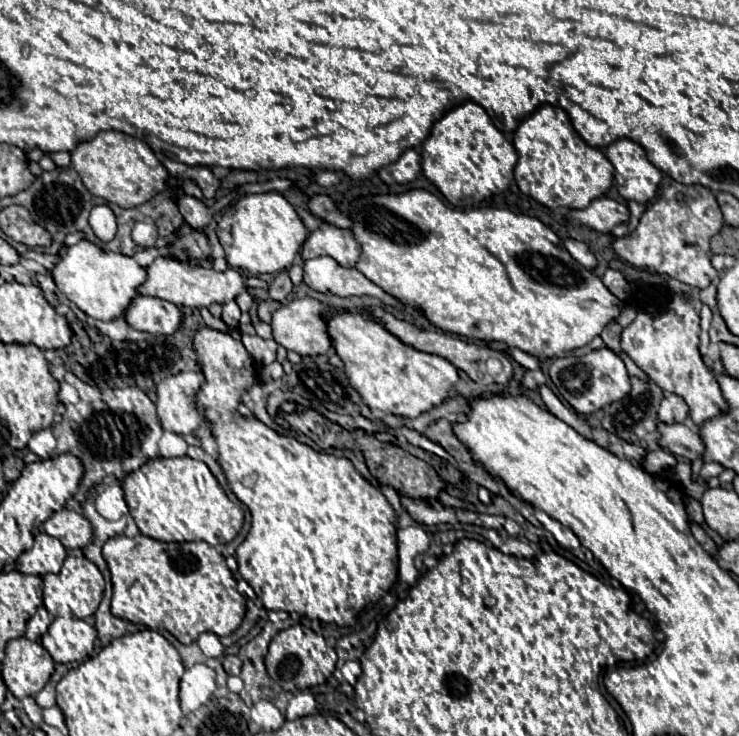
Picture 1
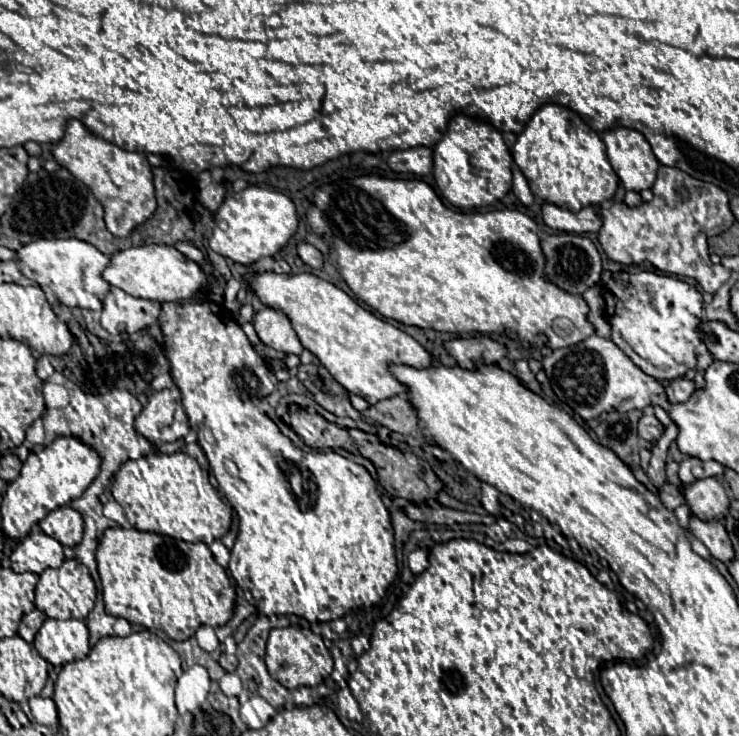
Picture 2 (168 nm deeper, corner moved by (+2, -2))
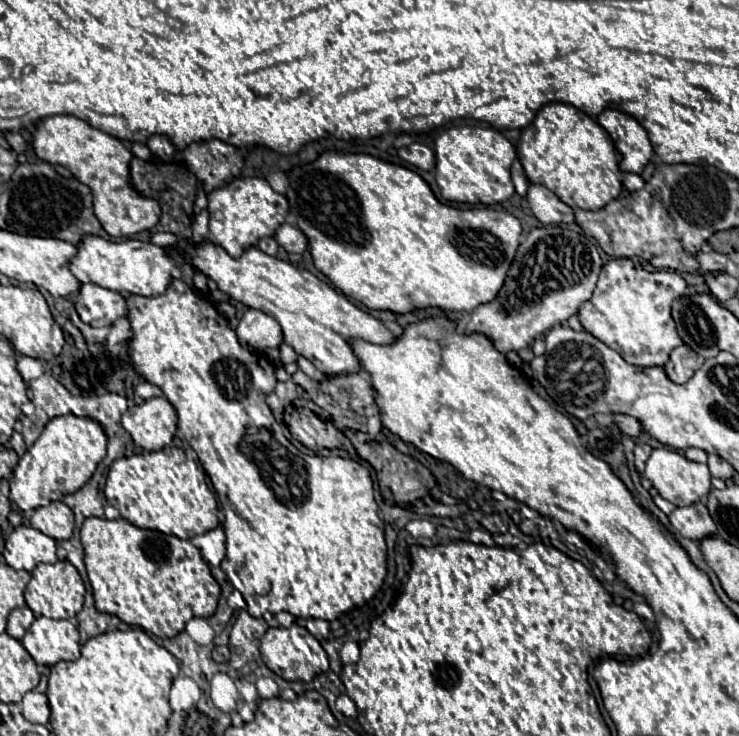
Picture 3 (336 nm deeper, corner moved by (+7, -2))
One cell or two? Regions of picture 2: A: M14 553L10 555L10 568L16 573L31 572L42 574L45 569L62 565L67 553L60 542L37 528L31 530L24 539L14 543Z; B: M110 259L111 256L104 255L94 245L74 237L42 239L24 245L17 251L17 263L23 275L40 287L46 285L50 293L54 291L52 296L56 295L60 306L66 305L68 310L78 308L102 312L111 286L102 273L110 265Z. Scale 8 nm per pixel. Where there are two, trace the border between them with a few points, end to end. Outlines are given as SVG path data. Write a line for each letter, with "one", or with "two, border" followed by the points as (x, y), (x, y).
A: one
B: one

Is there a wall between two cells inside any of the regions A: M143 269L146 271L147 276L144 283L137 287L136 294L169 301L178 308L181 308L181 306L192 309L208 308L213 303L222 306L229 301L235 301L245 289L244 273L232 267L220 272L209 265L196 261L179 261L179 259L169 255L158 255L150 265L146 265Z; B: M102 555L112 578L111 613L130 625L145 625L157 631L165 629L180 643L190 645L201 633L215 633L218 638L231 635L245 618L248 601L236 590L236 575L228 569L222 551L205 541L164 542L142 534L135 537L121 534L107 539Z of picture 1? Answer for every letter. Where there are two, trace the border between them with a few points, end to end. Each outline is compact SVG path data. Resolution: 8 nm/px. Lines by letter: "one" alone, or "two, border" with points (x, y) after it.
A: one
B: one

